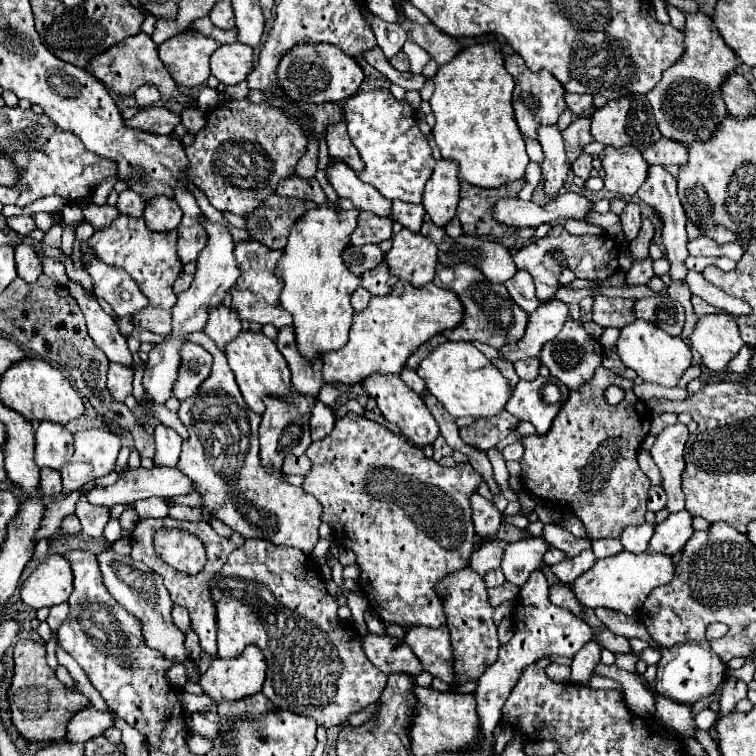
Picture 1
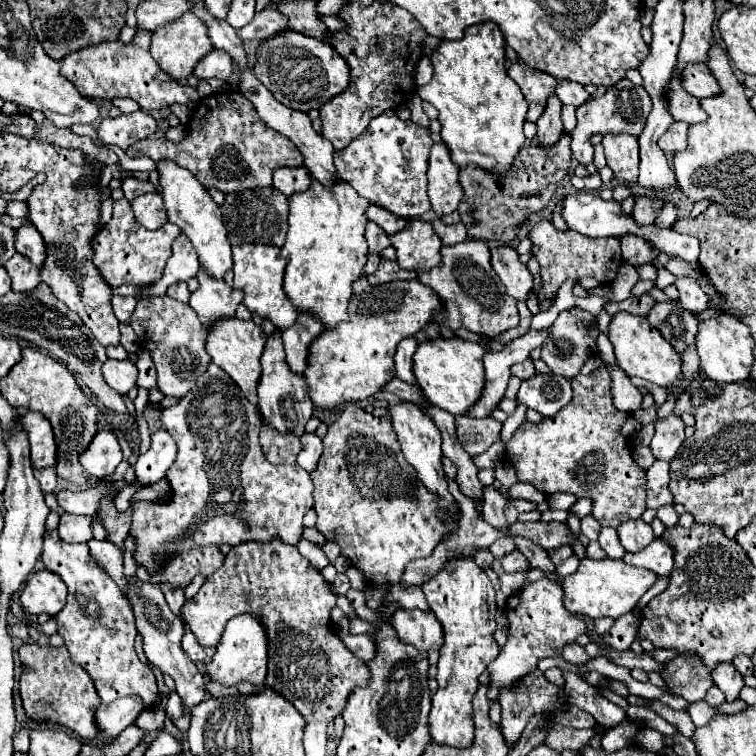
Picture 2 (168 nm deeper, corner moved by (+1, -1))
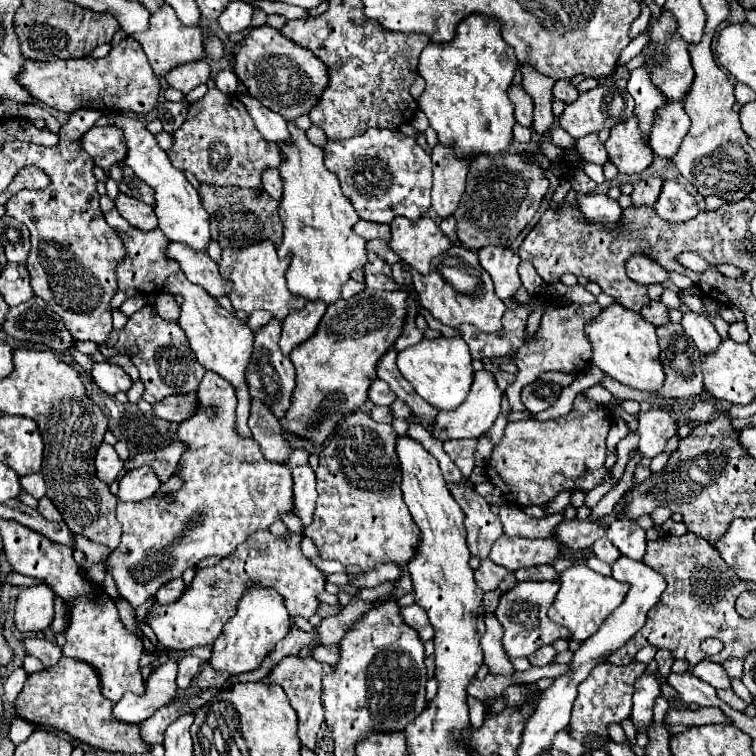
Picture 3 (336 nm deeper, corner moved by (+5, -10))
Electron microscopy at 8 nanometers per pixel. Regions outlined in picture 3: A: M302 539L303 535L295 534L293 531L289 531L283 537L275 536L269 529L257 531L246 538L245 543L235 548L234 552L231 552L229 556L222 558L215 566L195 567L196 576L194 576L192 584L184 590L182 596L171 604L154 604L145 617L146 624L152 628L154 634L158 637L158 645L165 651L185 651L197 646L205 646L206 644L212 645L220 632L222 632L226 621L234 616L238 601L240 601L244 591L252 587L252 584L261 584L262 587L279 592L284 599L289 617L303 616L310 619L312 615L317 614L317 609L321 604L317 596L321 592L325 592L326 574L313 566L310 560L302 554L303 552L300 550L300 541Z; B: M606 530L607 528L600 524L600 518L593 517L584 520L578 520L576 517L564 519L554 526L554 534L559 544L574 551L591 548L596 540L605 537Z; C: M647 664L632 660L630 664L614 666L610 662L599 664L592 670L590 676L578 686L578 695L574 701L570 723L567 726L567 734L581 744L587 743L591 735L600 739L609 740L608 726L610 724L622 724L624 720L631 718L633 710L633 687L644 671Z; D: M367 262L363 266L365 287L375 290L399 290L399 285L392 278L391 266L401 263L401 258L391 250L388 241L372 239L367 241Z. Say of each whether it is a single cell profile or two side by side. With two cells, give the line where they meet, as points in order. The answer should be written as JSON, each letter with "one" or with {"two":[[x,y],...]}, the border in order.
{"A":"one","B":"one","C":"one","D":{"two":[[367,251],[375,252],[390,266]]}}

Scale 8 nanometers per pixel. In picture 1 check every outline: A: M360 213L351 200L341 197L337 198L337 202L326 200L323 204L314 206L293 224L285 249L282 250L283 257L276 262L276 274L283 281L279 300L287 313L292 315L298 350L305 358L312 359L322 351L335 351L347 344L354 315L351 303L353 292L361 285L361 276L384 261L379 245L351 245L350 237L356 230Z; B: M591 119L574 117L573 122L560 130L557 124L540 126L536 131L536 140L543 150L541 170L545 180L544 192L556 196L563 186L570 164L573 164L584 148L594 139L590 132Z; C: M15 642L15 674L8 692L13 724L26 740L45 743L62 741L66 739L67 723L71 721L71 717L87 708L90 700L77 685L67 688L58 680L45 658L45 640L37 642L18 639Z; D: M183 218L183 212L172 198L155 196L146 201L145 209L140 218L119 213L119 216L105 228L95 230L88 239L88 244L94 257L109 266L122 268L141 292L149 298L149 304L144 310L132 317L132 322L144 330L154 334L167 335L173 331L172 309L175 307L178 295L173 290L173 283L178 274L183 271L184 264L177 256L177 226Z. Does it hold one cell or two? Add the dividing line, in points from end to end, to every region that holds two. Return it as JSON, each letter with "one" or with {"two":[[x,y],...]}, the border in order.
{"A":{"two":[[350,244],[343,252],[343,261],[351,271],[360,276]]},"B":{"two":[[562,131],[561,137],[565,148],[565,157],[569,165]]},"C":"one","D":{"two":[[142,216],[145,224],[154,231],[175,229]]}}

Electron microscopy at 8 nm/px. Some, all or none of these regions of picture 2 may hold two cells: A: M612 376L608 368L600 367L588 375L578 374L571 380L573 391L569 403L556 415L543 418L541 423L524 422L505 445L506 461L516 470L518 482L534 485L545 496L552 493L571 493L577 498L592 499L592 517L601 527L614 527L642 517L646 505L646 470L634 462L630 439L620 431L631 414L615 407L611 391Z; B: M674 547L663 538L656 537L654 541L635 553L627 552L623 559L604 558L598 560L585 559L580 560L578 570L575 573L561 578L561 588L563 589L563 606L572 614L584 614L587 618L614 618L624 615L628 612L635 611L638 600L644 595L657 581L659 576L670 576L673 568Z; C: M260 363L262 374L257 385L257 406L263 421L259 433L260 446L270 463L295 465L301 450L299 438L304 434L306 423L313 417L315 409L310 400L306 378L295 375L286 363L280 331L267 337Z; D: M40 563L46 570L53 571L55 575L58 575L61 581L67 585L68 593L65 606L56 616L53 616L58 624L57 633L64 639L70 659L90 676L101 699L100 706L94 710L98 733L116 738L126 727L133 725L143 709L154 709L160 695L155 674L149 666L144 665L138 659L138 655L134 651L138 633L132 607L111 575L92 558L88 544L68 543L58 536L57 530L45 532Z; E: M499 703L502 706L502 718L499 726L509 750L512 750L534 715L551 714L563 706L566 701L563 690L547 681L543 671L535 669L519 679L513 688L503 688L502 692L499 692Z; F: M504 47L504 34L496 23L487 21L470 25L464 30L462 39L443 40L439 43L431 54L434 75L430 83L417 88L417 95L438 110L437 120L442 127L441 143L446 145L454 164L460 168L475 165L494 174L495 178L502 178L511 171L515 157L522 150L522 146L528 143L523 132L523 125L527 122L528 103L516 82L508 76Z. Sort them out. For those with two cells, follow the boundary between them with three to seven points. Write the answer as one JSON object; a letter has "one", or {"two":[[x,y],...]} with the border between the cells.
{"A":"one","B":{"two":[[622,559],[629,564],[652,570],[659,575]]},"C":{"two":[[263,424],[270,424],[282,434],[290,433],[299,437]]},"D":{"two":[[101,704],[112,702],[121,696],[133,695],[139,698],[143,708]]},"E":"one","F":"one"}

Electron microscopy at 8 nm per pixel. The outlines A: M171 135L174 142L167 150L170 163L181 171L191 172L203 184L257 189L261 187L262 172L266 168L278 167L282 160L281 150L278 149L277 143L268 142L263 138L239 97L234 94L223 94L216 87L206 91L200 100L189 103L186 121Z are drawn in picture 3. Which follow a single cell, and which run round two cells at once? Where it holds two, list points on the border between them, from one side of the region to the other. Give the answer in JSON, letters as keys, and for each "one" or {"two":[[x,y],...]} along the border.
{"A":"one"}

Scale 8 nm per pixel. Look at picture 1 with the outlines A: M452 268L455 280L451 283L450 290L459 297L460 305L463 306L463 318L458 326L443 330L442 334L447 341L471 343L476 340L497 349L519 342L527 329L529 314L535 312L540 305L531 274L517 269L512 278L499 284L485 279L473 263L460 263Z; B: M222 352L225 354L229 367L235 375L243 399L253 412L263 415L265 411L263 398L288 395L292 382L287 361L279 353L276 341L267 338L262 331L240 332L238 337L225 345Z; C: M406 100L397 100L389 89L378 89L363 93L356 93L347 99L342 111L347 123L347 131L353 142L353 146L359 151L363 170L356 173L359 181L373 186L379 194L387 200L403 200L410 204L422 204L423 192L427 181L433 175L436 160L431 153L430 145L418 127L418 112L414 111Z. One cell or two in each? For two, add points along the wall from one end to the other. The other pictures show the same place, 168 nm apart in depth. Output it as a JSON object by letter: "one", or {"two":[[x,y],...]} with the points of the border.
{"A":{"two":[[504,283],[503,285],[510,297],[528,314]]},"B":"one","C":"one"}

